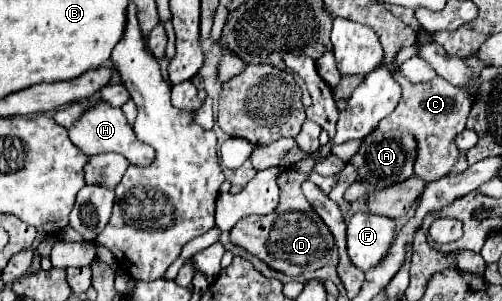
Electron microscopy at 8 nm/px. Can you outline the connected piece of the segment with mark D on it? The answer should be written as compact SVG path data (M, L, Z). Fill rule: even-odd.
M284 169L278 175L278 187L280 187L280 201L276 209L268 215L248 215L240 219L234 229L230 231L230 243L246 249L250 255L258 257L262 263L266 263L270 269L280 271L284 275L306 275L320 267L324 267L330 259L330 253L334 249L332 233L316 217L312 207L308 205L306 197L302 195L300 185L308 179L308 175L296 171L296 169Z

